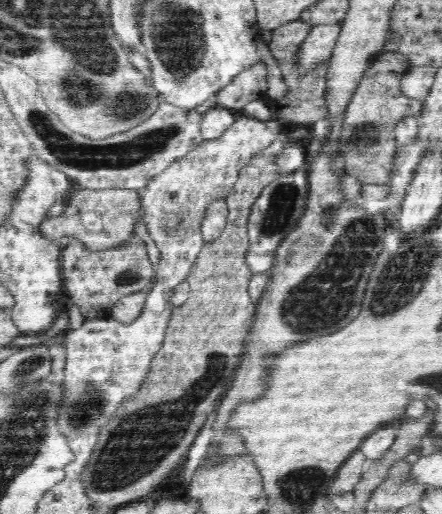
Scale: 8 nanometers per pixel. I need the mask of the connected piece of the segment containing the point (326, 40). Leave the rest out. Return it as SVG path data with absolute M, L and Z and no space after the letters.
M326 24L312 27L308 38L304 40L294 63L305 73L322 63L328 62L333 53L340 32L340 24Z

